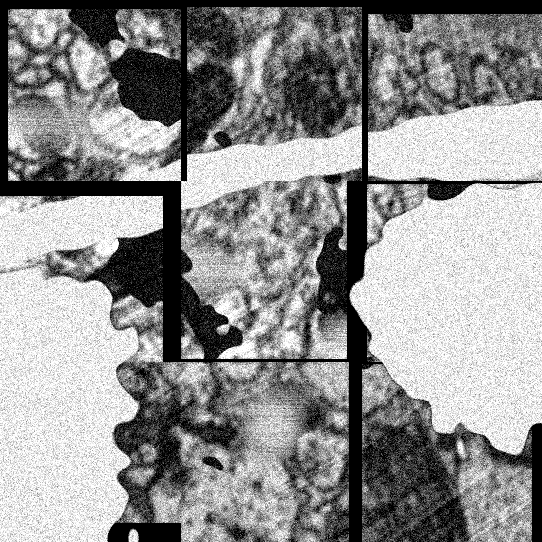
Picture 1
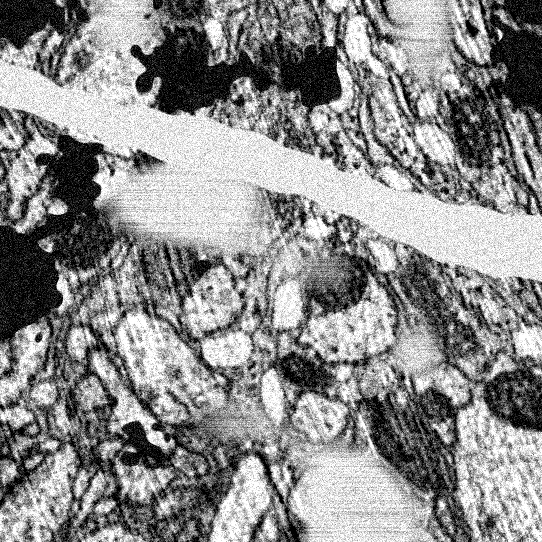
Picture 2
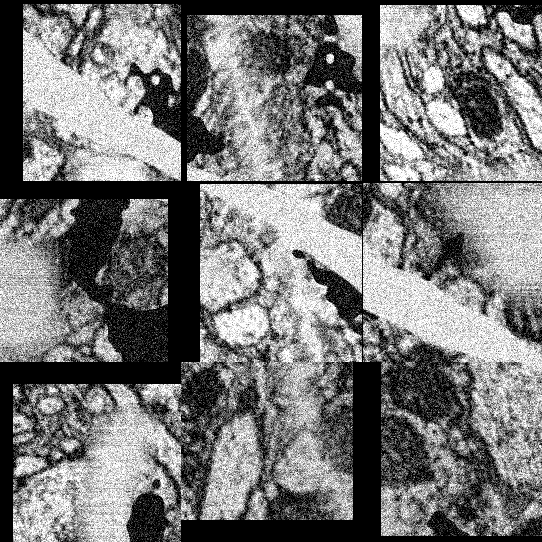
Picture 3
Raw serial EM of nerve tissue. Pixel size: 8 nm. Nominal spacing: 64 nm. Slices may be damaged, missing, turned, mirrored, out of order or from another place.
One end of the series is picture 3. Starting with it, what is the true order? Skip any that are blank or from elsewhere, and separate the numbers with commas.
3, 2, 1

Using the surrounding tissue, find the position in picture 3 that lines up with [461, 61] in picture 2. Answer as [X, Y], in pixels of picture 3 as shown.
[465, 41]

